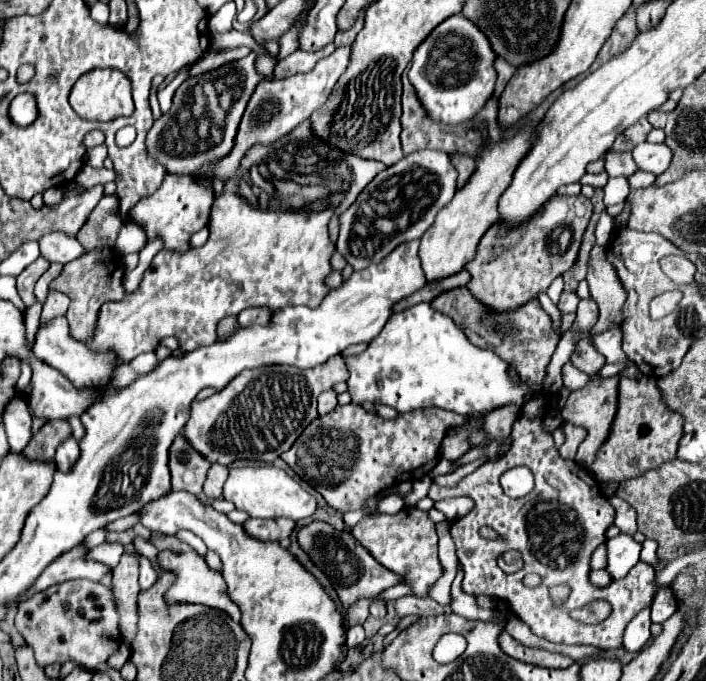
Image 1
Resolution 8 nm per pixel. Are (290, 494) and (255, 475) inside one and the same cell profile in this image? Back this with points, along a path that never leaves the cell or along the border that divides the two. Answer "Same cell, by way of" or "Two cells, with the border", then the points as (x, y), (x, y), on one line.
Same cell, by way of (275, 481)

